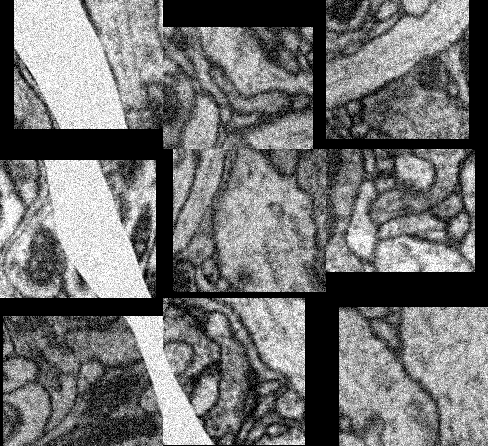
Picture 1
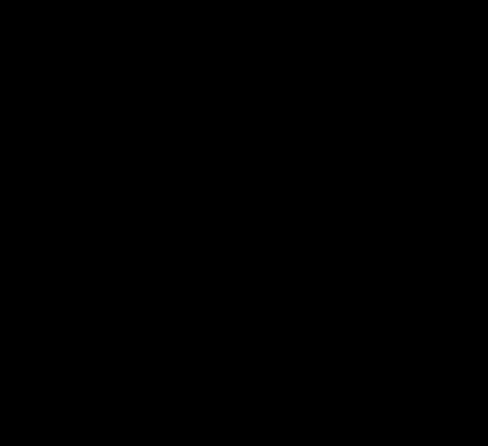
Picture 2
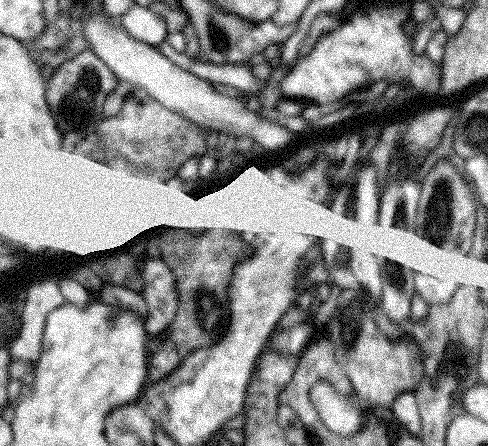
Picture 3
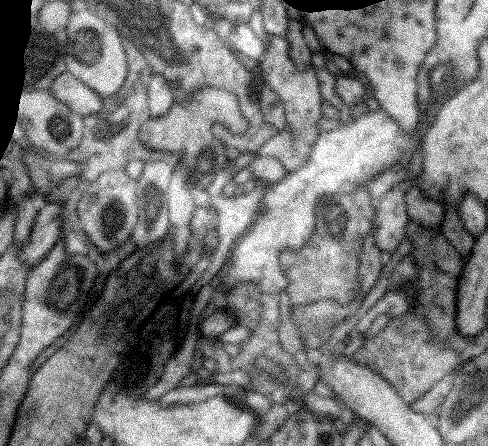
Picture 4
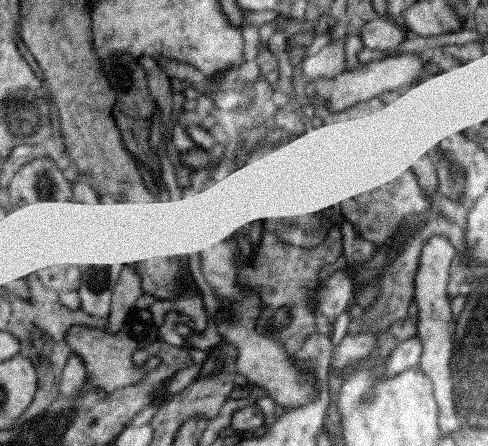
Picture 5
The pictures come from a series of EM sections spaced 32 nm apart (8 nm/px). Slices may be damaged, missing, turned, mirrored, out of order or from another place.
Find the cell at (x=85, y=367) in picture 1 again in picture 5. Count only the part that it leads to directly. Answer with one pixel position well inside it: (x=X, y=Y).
(x=73, y=376)

